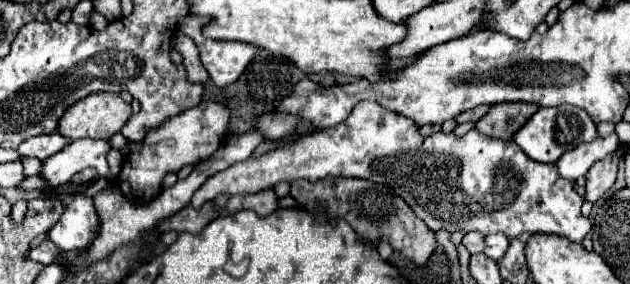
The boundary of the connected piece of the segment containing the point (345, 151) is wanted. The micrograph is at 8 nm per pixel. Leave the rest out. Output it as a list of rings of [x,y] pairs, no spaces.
[[[360,102],[352,110],[352,114],[338,126],[318,130],[310,136],[302,136],[294,144],[270,150],[260,158],[252,156],[210,176],[192,196],[192,206],[200,208],[204,202],[214,200],[218,194],[254,194],[260,190],[268,190],[282,180],[316,182],[328,174],[366,178],[392,188],[398,196],[406,200],[406,204],[416,212],[416,216],[428,224],[432,232],[442,228],[446,228],[448,232],[478,230],[482,234],[502,232],[508,238],[518,238],[522,234],[558,234],[566,236],[572,242],[580,242],[592,228],[588,218],[580,214],[580,206],[584,200],[574,190],[576,182],[564,180],[558,174],[556,164],[534,162],[516,146],[516,142],[496,140],[480,134],[478,130],[470,130],[464,136],[456,136],[454,132],[436,132],[432,136],[422,136],[412,120],[400,116],[398,112],[386,110],[376,102]]]

